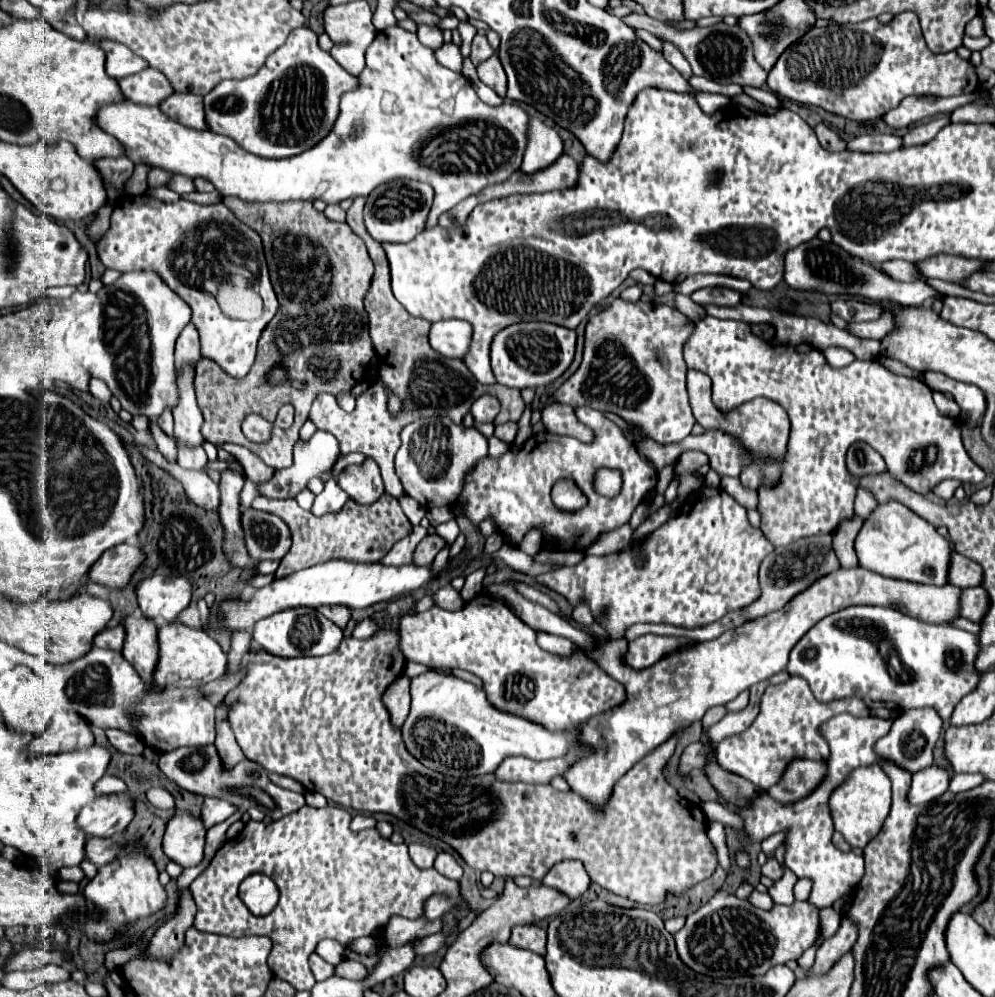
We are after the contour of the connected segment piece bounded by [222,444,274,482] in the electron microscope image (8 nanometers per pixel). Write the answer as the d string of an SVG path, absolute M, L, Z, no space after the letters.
M224 444L222 446L226 452L230 452L234 458L240 460L240 464L244 466L244 472L250 480L254 482L266 482L268 478L272 478L274 470L264 466L264 462L260 462L260 458L256 458L256 454L252 454L248 448L244 446L236 446L236 444Z

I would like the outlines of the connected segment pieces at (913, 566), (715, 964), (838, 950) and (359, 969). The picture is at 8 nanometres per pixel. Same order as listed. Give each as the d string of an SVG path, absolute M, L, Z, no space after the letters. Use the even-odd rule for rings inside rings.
M888 500L886 504L878 504L870 516L864 520L862 530L854 542L858 564L864 568L872 568L874 572L886 578L910 580L920 584L936 584L944 586L948 580L948 562L950 562L950 542L936 532L936 528L908 510L904 504L896 500Z
M716 892L700 910L688 916L684 928L674 936L680 960L694 972L712 978L734 978L764 974L776 964L798 960L804 950L816 944L820 938L820 908L810 902L794 902L790 906L774 906L772 910L754 908L748 900L740 900L730 892Z
M842 916L838 932L834 936L826 938L822 942L822 946L816 950L816 962L814 962L814 968L810 974L812 976L826 974L840 960L842 954L852 950L856 938L858 938L858 926L850 918Z
M346 958L342 964L338 964L334 968L334 974L336 976L342 976L342 978L352 978L352 980L360 980L360 978L366 978L366 966L358 960L350 960Z

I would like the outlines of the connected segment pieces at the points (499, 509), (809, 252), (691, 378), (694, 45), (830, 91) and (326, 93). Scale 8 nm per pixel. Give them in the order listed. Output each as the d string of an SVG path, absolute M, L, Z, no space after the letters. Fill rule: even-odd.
M580 406L574 410L574 414L582 424L594 430L596 438L592 444L584 444L572 436L544 432L530 436L518 454L508 450L500 458L486 456L484 460L478 460L476 466L464 476L464 488L456 502L458 508L462 508L464 518L468 518L474 526L478 526L482 520L494 520L496 530L504 536L506 544L516 548L530 530L540 530L544 542L558 546L562 552L584 552L592 542L596 542L600 534L624 526L646 494L654 492L658 472L638 454L636 446L628 442L622 430L602 412L592 410L590 406ZM598 468L620 470L622 488L618 496L606 498L594 490L594 474ZM560 478L572 478L586 494L588 504L582 510L562 512L560 508L552 506L550 490Z
M822 240L800 244L798 248L790 250L784 256L784 282L794 290L818 290L818 292L828 292L828 294L852 294L852 296L870 298L874 302L890 300L890 302L896 302L896 304L902 304L902 306L922 306L928 298L936 298L936 296L944 298L944 294L940 294L938 290L930 288L924 282L910 282L910 284L904 282L902 284L898 280L892 280L888 274L874 268L872 264L846 254L834 242L826 244Z
M688 370L688 394L690 394L691 409L698 424L705 430L720 430L724 434L730 434L752 456L752 462L744 466L740 472L742 486L750 490L758 490L762 484L776 486L780 480L780 464L786 454L788 432L790 432L790 420L784 408L772 400L750 400L730 412L720 412L710 400L710 380L698 370Z
M630 14L622 20L632 28L648 30L656 38L660 38L664 42L672 42L684 54L684 58L690 62L692 72L696 76L704 76L718 84L740 84L740 86L752 86L752 88L762 88L766 84L766 70L754 60L752 40L740 26L728 26L728 24L720 22L720 24L706 26L706 28L694 26L690 30L678 30L678 28L668 26L666 22L654 20L646 14Z
M904 12L894 16L890 24L880 24L876 18L870 18L860 24L848 24L848 26L840 24L828 24L822 28L812 26L776 60L776 64L768 72L768 88L784 100L800 102L806 106L818 106L826 112L850 120L876 120L882 118L892 108L896 108L906 96L912 94L930 94L930 96L968 94L978 88L978 76L974 74L972 64L964 62L956 52L946 54L930 52L924 42L916 14Z
M310 28L294 30L266 64L244 80L222 80L204 96L206 126L232 138L240 148L262 158L290 158L312 148L336 122L340 94L352 90L356 78L318 46Z

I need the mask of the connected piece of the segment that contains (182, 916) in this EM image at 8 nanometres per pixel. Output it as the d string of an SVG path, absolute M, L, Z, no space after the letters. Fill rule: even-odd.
M184 888L180 892L180 900L178 900L178 908L176 914L164 922L152 936L150 948L148 952L156 958L168 958L172 956L176 950L180 950L180 946L184 944L184 932L186 928L192 926L194 922L194 914L196 914L196 904L192 900L192 894L188 888Z

